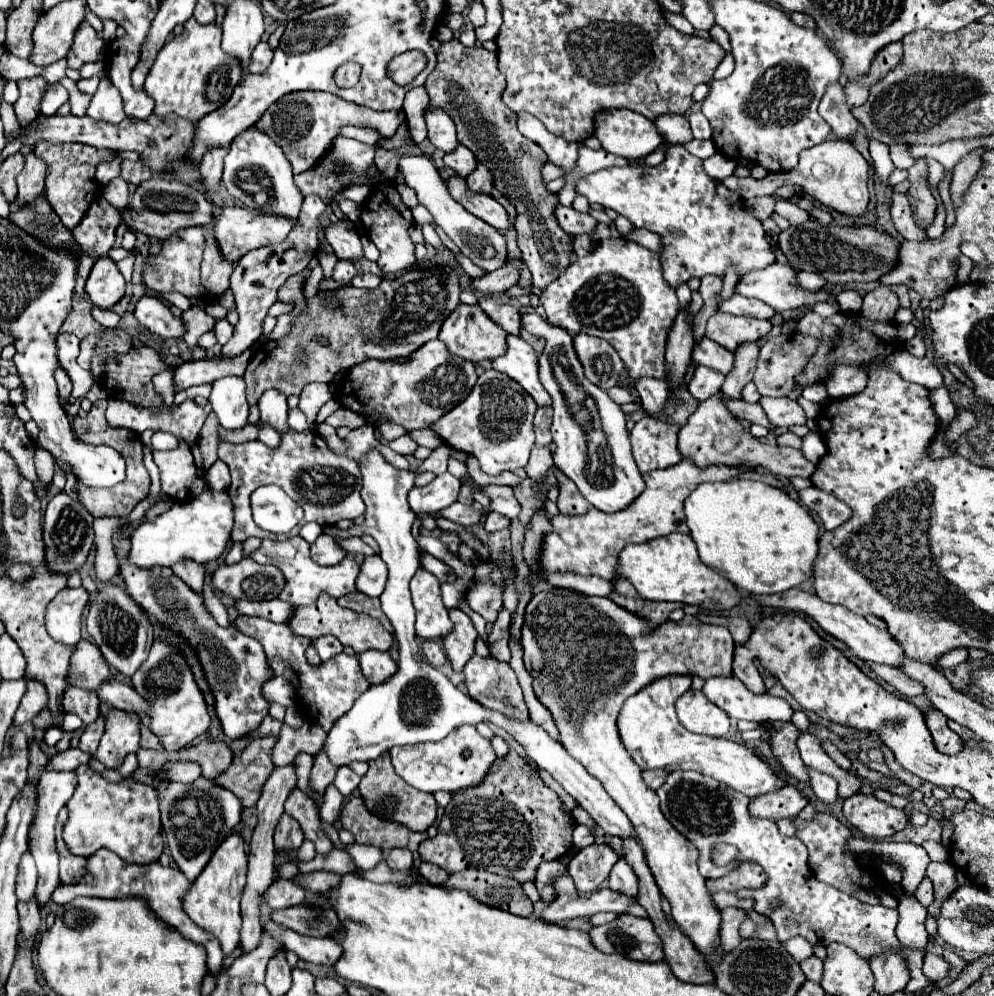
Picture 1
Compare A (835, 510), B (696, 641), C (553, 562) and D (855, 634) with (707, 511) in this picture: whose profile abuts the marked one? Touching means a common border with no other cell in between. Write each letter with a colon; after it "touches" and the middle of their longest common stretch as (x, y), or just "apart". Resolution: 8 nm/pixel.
A: touches (805, 507)
B: apart
C: touches (693, 490)
D: touches (772, 593)

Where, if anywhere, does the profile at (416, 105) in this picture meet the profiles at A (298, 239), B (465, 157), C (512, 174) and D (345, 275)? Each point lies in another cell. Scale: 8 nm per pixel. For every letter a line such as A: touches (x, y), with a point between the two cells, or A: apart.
A: apart
B: apart
C: touches (427, 93)
D: apart

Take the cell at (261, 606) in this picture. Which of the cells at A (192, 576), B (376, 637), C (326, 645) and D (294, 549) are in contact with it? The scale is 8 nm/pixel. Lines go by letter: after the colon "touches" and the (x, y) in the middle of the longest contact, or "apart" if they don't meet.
A: apart
B: touches (291, 615)
C: apart
D: touches (286, 601)

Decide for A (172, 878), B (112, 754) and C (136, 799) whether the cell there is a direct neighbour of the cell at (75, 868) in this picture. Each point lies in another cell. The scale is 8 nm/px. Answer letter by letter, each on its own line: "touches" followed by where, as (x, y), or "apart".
A: touches (80, 877)
B: apart
C: touches (63, 838)

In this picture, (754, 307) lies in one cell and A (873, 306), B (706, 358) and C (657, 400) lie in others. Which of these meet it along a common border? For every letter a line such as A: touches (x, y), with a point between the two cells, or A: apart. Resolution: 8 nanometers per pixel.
A: apart
B: apart
C: apart

